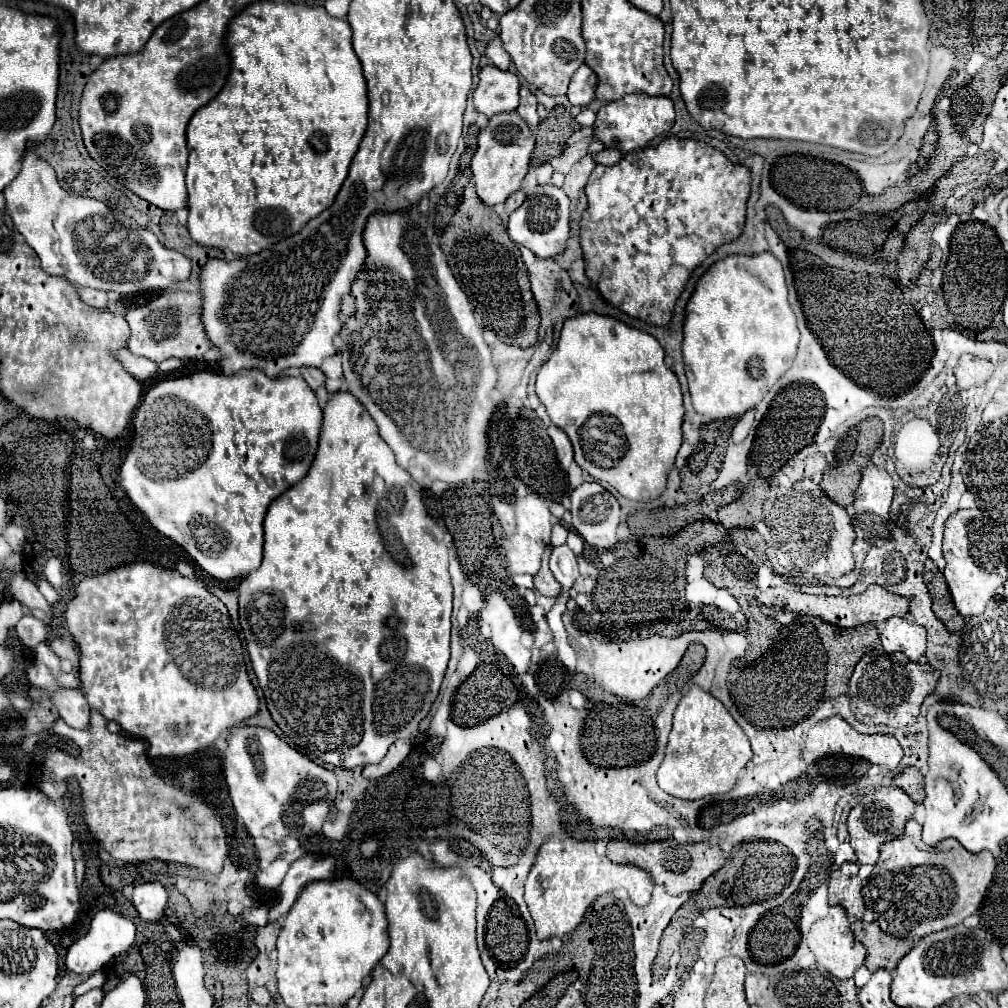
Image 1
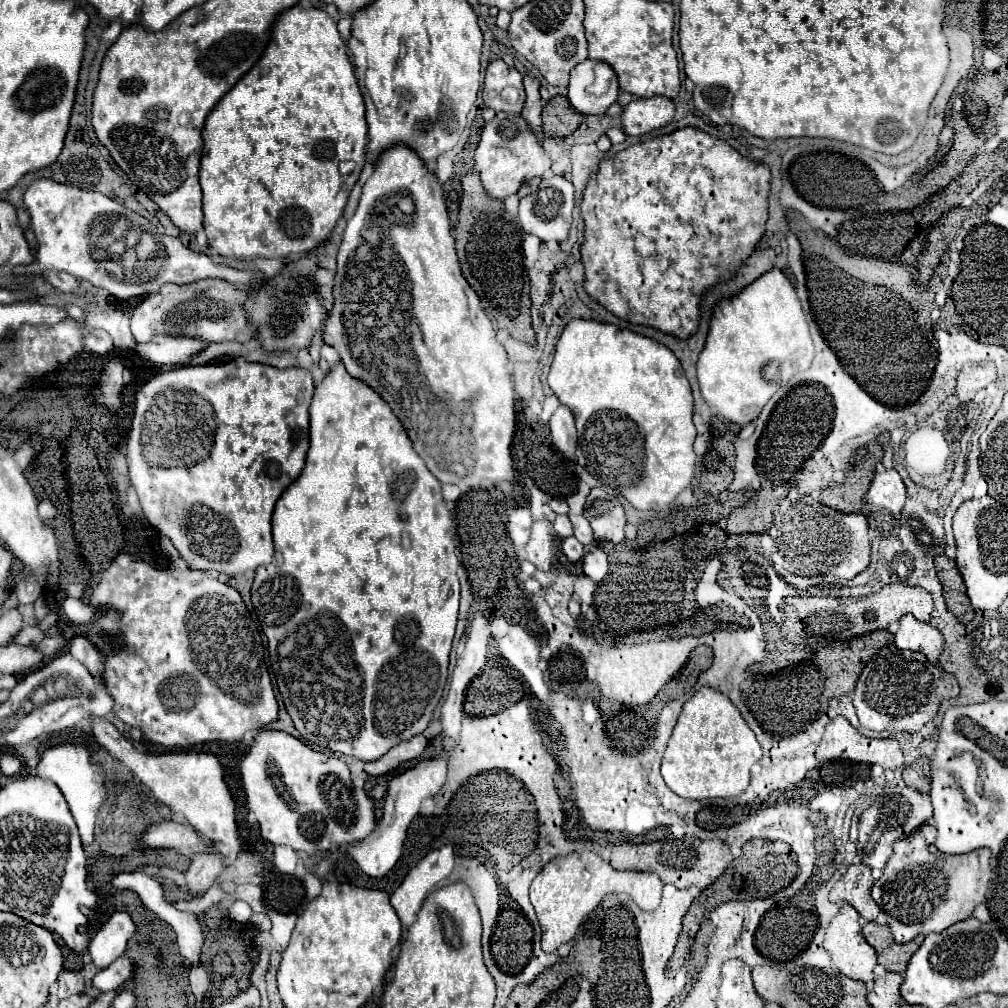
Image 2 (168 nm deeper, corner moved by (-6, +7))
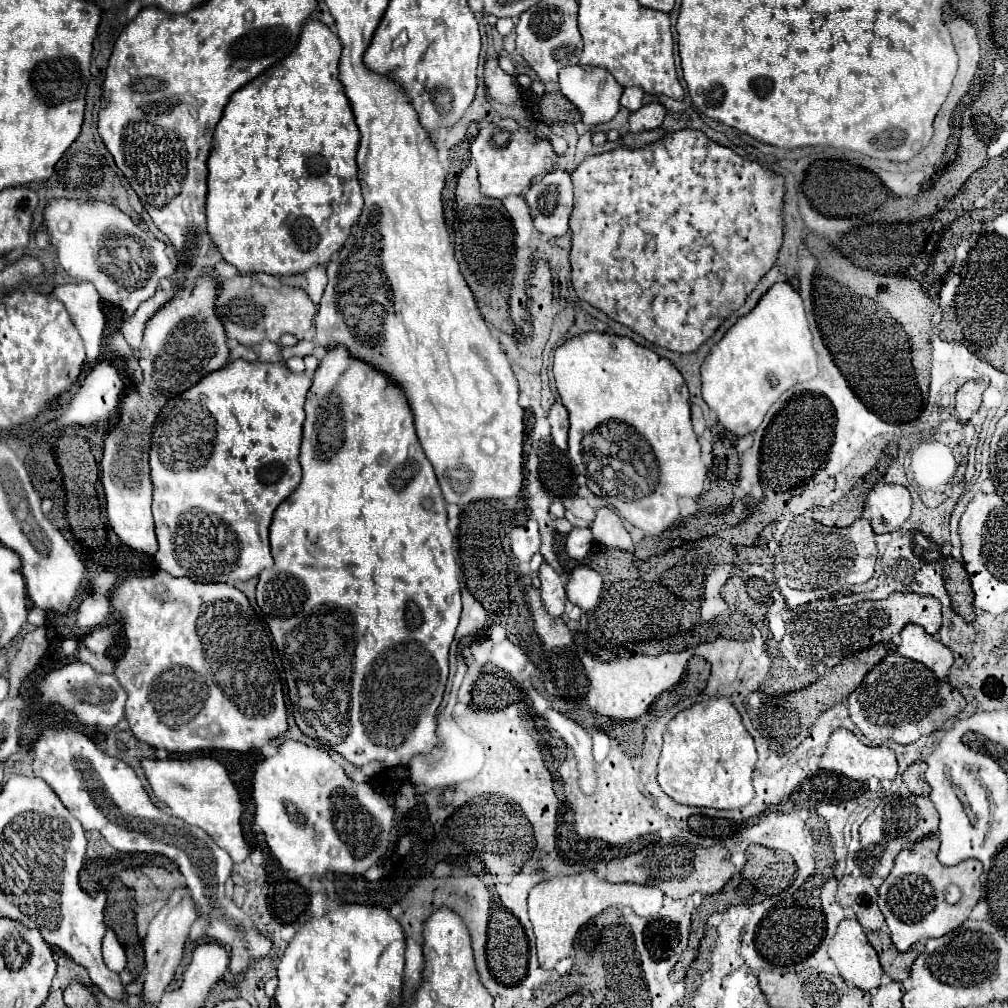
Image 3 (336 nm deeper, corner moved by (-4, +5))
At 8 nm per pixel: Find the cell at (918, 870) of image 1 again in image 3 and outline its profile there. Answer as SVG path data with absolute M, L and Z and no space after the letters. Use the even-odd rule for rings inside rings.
M930 835L918 841L914 847L902 849L896 855L890 875L878 889L878 907L886 917L886 925L892 933L892 943L898 951L906 951L910 945L918 941L924 943L930 937L942 937L954 931L968 919L972 907L983 894L980 887L982 863L978 859L966 859L954 867L946 867L936 859L938 845L940 841L934 835ZM950 885L960 887L960 899L956 903L948 903L944 899L944 893Z

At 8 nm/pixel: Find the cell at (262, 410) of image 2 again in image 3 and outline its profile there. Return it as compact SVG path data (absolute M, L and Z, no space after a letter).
M236 359L226 367L212 371L210 375L202 377L196 385L186 389L184 393L168 399L162 407L160 417L152 427L152 445L150 445L150 479L152 479L152 513L156 521L156 537L158 537L158 551L154 555L160 569L170 571L176 577L190 577L202 583L218 583L224 577L246 581L258 577L260 571L272 567L270 543L268 543L268 527L276 507L298 487L302 479L300 465L300 439L302 439L302 423L304 423L304 401L306 393L312 385L312 379L304 373L292 373L282 363L260 363L260 361L244 361Z

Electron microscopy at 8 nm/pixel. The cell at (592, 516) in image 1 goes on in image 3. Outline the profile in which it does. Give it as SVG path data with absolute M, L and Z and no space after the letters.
M600 507L596 511L596 517L590 525L590 531L594 535L594 541L604 543L606 547L624 547L626 539L626 527L618 513L610 507Z

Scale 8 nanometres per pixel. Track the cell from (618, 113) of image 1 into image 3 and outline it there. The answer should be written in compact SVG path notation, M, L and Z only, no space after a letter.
M648 103L642 105L638 111L634 111L630 115L630 131L632 133L642 133L642 131L650 131L662 125L666 115L666 109L660 103Z

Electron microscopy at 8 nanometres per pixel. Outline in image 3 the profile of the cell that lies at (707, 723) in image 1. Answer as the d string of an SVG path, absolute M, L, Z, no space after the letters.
M706 697L700 703L680 711L666 726L663 735L662 755L658 763L658 783L666 795L676 803L714 807L714 809L738 809L738 797L744 797L744 787L752 787L752 771L758 761L752 735L742 727L740 713L728 697Z

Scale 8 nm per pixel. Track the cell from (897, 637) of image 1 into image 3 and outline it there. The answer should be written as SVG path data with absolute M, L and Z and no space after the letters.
M908 623L900 633L900 645L898 653L902 657L910 657L914 661L924 663L928 669L932 669L940 679L948 677L948 669L954 661L952 651L936 639L936 635L928 635L922 627Z

